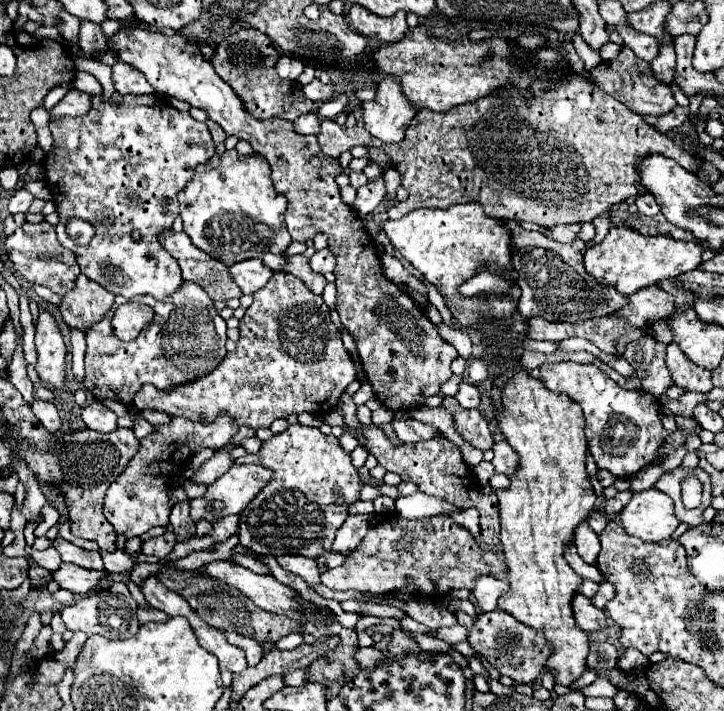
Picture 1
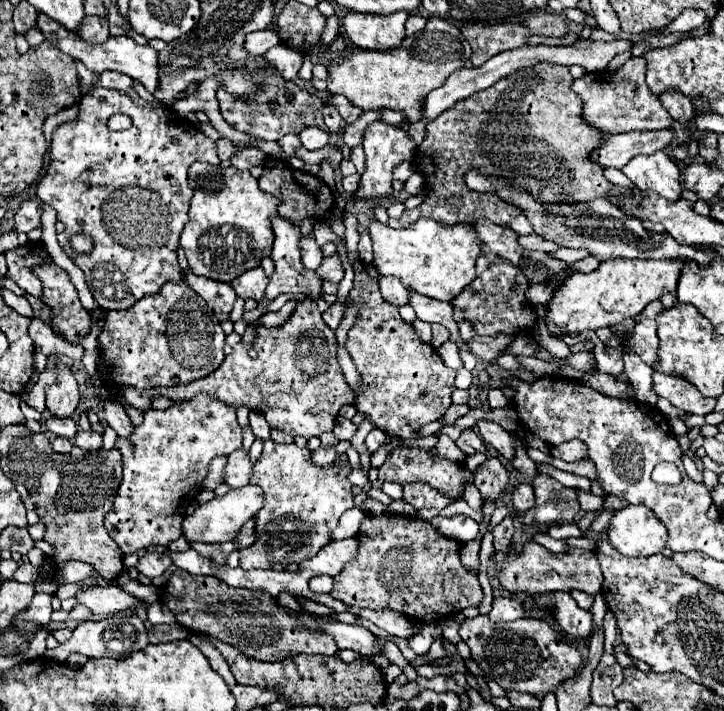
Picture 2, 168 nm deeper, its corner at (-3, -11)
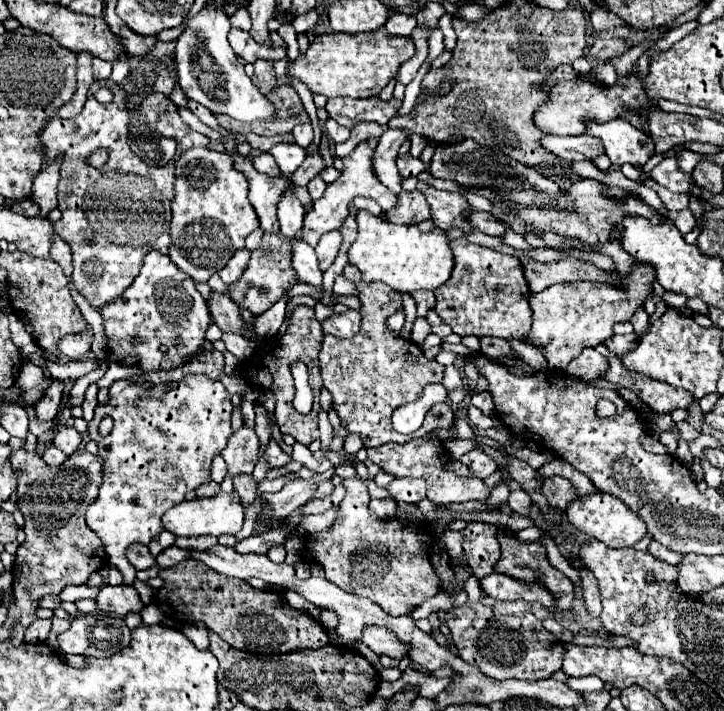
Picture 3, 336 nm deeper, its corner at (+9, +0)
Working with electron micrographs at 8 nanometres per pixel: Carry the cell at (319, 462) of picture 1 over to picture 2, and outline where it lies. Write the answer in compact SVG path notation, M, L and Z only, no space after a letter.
M272 439L264 441L262 457L254 465L254 475L250 479L252 485L262 487L264 491L264 507L256 513L256 543L240 551L240 567L242 569L272 569L282 571L288 563L302 563L304 559L314 557L328 541L330 531L336 527L340 515L354 507L352 485L348 481L350 465L346 457L340 457L332 469L320 469L310 461L310 451L292 445L278 445Z

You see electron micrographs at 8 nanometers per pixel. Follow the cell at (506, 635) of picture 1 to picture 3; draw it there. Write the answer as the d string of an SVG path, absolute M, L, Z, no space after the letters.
M466 602L454 606L446 614L446 624L458 648L458 656L478 666L486 676L496 680L542 680L562 668L566 648L542 626L534 614L524 616L494 616L494 612L480 602Z

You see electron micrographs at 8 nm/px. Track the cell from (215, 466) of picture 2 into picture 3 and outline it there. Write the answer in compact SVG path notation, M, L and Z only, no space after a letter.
M218 454L214 460L212 460L212 468L210 468L210 476L212 476L212 480L214 482L222 482L222 478L226 476L226 462L224 462L224 458Z

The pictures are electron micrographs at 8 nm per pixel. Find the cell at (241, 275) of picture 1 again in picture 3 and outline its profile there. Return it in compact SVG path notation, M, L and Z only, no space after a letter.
M240 250L236 252L228 264L222 268L220 272L220 278L226 282L226 284L234 284L236 280L240 280L240 276L244 274L244 270L248 268L248 262L250 262L250 250Z

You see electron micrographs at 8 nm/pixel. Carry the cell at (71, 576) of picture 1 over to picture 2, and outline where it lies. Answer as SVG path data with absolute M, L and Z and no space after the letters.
M94 587L76 595L82 605L86 605L94 617L106 617L120 611L134 611L142 601L126 593L120 587Z

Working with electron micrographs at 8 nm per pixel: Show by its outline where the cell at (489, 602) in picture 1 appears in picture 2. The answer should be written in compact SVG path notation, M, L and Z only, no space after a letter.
M496 597L492 603L492 611L490 611L490 619L494 623L500 621L516 621L524 617L524 607L514 601L514 599L506 599L506 597Z

